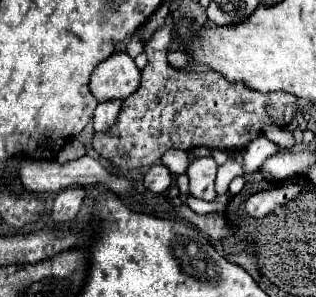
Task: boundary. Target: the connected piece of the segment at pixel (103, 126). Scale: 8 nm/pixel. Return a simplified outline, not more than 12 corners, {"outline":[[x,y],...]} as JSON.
{"outline":[[118,99],[98,103],[94,131],[106,131],[118,121]]}

